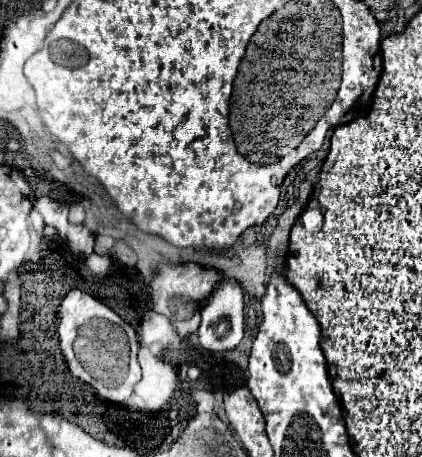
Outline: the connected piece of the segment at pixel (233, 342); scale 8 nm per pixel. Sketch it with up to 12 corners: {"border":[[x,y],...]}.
{"border":[[222,281],[200,311],[200,345],[230,351],[244,335],[240,285]]}

